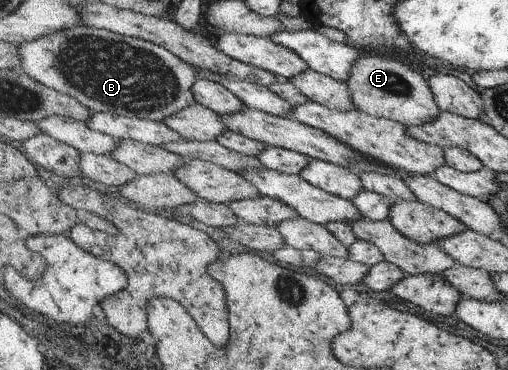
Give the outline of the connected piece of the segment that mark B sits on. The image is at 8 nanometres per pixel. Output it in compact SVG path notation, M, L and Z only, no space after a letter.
M81 25L36 41L25 42L20 45L20 51L24 58L22 71L27 71L51 88L78 98L95 113L109 111L128 117L164 121L197 104L193 88L202 77L194 65L179 59L174 53L151 41Z

